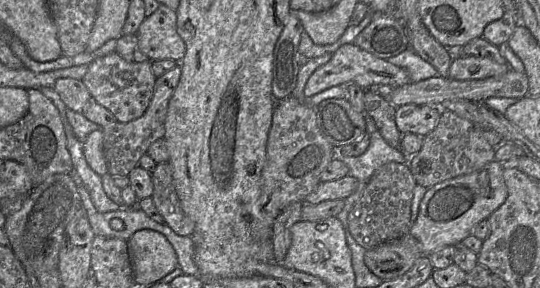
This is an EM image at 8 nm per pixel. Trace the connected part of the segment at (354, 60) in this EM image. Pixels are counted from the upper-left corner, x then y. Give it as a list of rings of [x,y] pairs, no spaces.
[[[348,43],[339,47],[333,53],[331,60],[319,67],[310,76],[304,88],[304,94],[307,99],[310,99],[313,95],[328,88],[347,83],[355,83],[365,89],[380,84],[400,87],[410,83],[410,78],[405,69],[388,62],[386,59],[373,55],[355,43]]]

